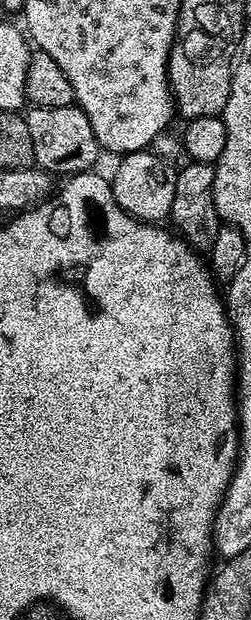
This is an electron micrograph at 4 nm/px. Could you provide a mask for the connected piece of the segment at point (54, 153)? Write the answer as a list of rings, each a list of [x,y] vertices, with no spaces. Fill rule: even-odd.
[[[31,106],[26,109],[25,119],[29,126],[29,138],[33,141],[33,158],[39,168],[50,174],[74,174],[89,172],[96,167],[95,159],[101,155],[97,134],[93,134],[89,118],[85,118],[85,114],[78,106]]]

